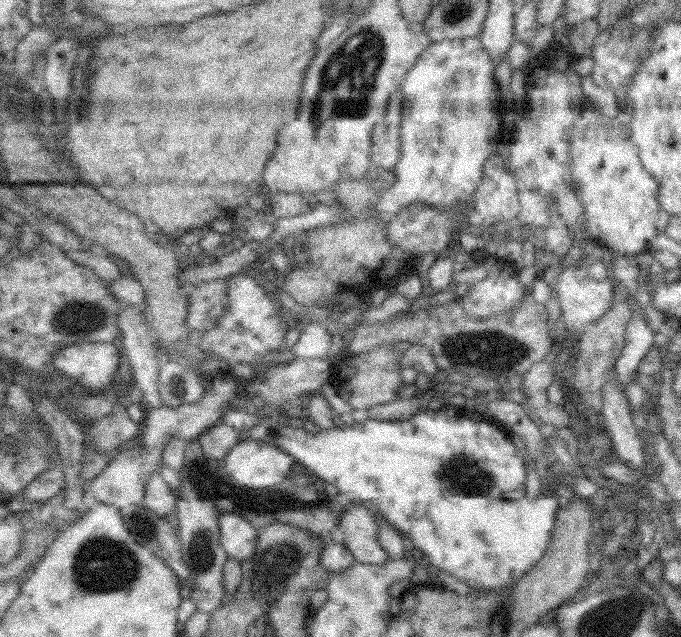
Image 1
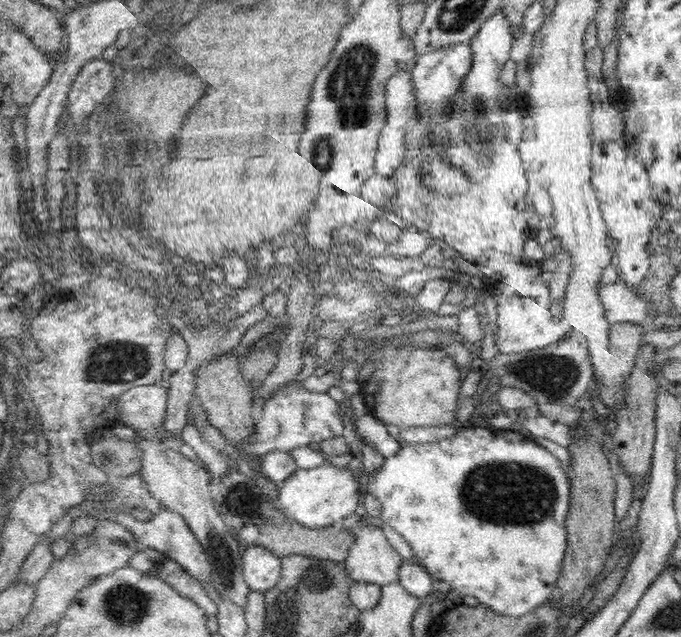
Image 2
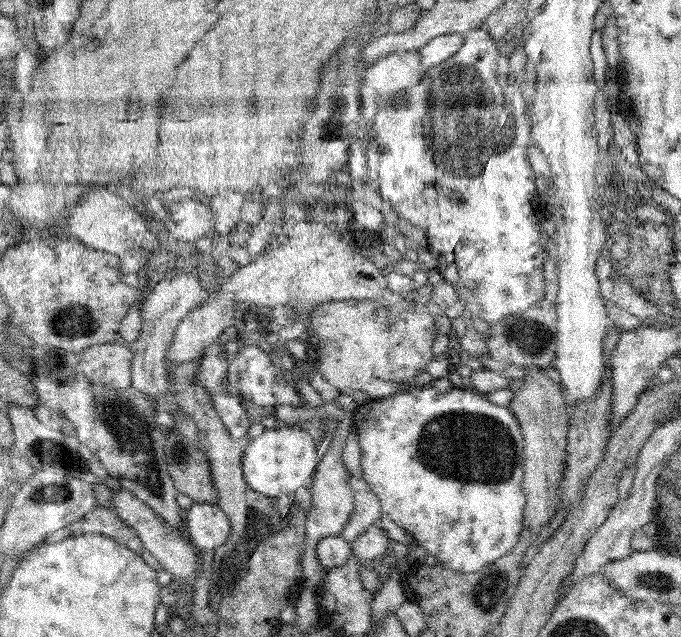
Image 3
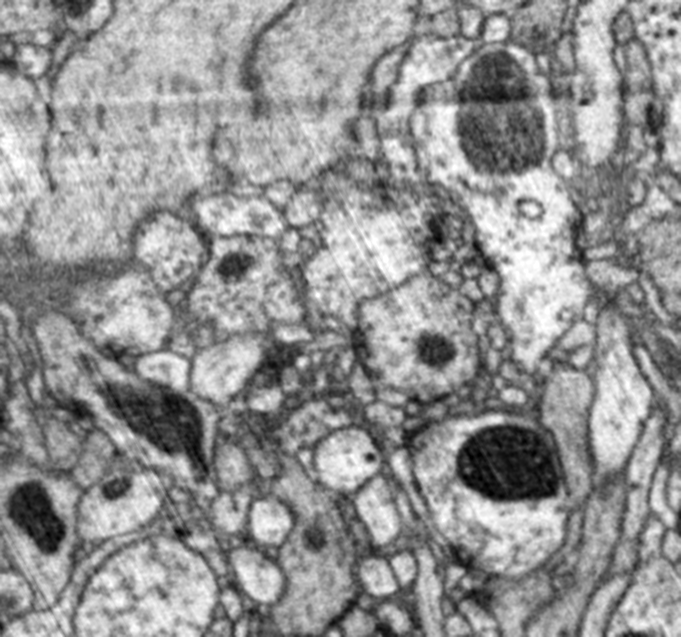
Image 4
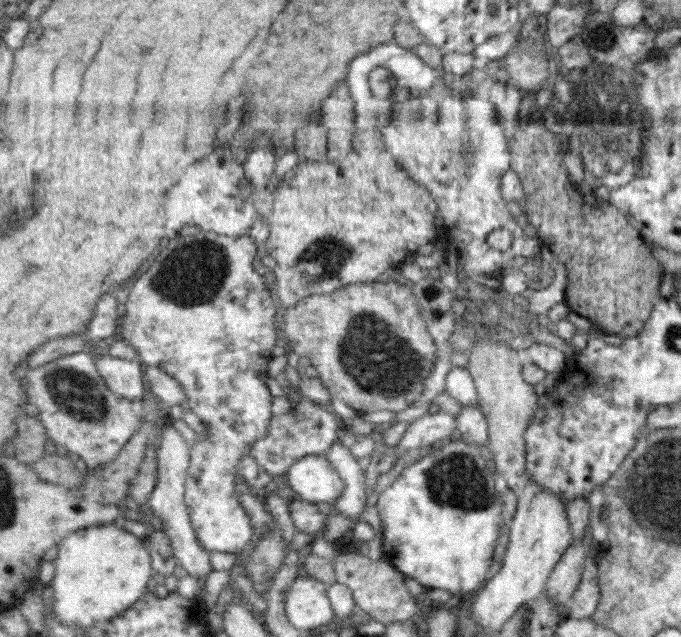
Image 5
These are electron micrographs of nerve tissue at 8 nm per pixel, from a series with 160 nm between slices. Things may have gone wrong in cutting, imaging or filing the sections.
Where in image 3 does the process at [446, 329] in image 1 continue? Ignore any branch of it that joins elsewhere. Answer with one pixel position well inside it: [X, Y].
[530, 340]

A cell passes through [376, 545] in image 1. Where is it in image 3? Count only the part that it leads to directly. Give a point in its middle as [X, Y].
[334, 499]

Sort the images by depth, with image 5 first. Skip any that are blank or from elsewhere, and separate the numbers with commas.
5, 4, 3, 2, 1

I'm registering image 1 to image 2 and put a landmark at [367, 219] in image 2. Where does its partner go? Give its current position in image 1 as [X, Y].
[335, 190]

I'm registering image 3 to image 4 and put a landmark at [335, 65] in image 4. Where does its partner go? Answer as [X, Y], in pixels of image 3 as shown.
[295, 65]

